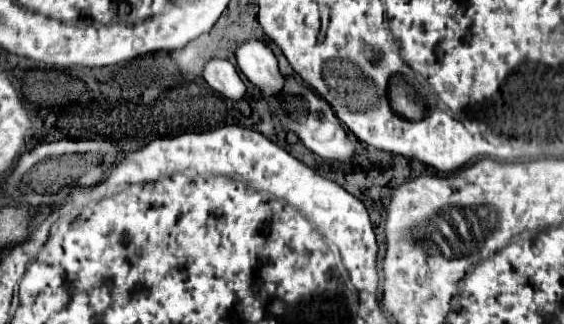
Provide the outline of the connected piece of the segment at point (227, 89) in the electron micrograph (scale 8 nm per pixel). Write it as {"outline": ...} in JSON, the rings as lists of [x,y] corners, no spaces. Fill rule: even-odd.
{"outline":[[[221,58],[209,60],[205,64],[203,78],[213,90],[217,90],[219,94],[223,94],[231,100],[239,100],[245,94],[245,84],[239,78],[237,68],[231,66],[229,60],[221,60]]]}

